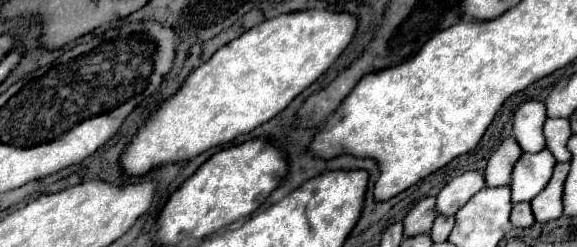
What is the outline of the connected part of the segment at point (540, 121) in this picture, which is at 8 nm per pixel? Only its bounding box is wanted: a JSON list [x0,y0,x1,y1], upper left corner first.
[513,102,545,154]

